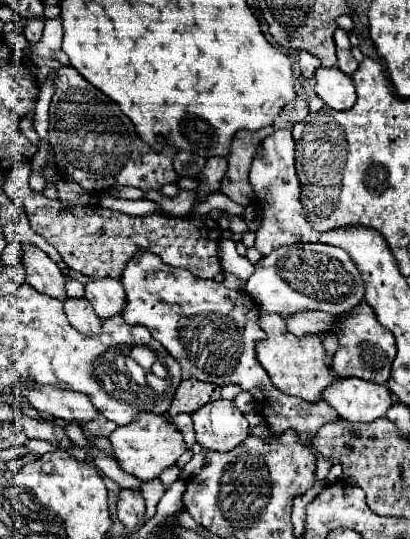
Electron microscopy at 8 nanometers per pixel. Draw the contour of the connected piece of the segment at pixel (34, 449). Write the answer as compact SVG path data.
M27 441L27 449L31 451L31 453L41 453L41 455L45 455L45 453L51 453L53 449L57 449L55 445L51 445L49 441Z

